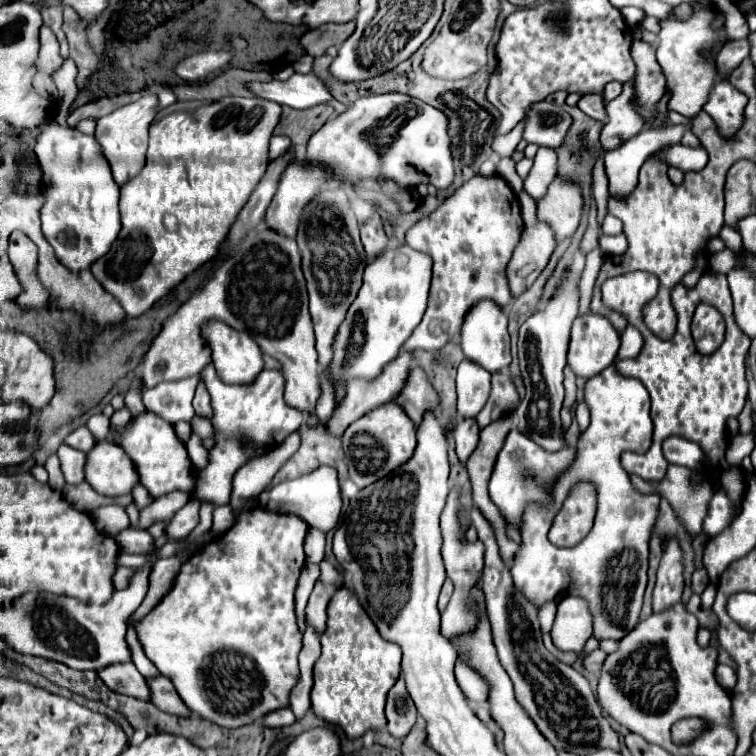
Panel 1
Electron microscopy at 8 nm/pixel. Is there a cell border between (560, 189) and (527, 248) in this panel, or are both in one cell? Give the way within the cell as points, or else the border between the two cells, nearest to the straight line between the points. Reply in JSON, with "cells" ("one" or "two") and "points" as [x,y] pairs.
{"cells":"two","points":[[537,201],[537,219],[540,222],[547,224],[551,228],[551,231],[554,233],[554,238],[556,239],[557,243]]}

